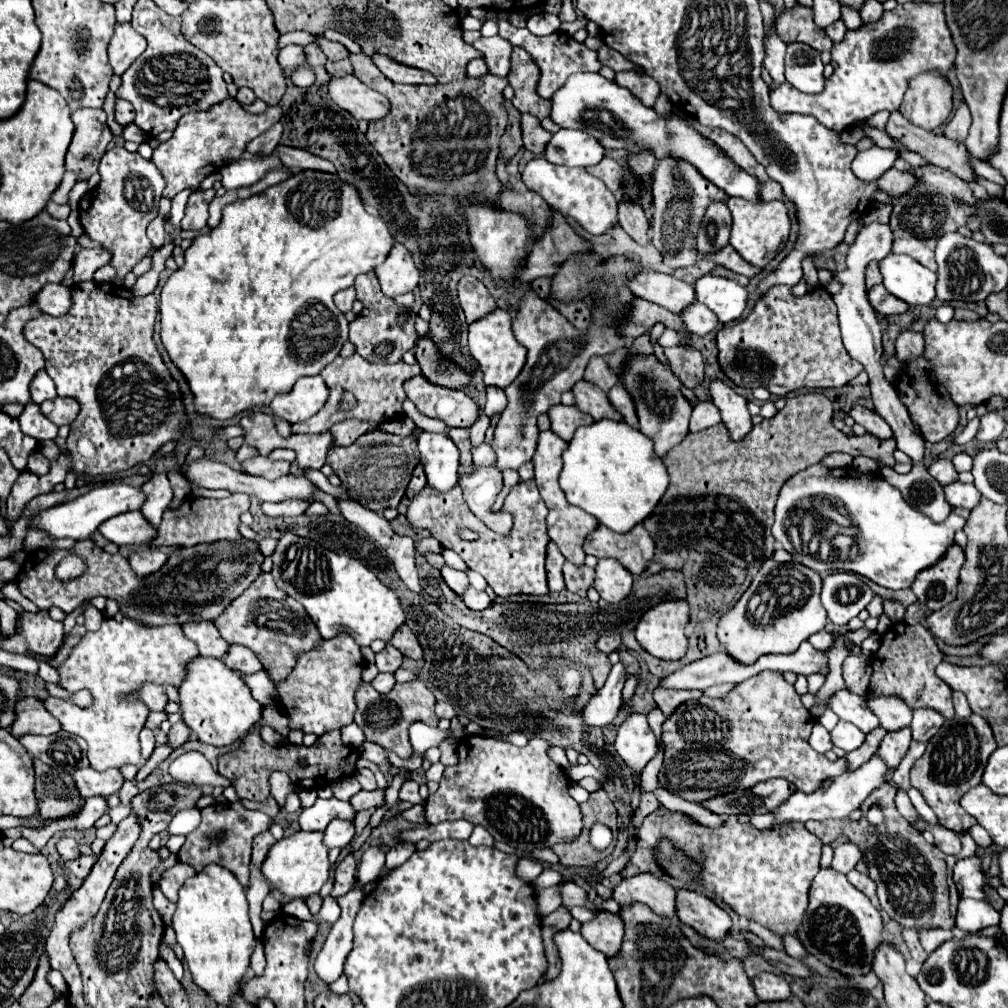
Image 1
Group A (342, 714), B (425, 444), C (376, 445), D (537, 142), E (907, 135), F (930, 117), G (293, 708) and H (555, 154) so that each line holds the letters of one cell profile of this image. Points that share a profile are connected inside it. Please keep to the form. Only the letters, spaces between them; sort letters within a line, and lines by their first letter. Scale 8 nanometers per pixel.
A G
B
C
D
E
F
H

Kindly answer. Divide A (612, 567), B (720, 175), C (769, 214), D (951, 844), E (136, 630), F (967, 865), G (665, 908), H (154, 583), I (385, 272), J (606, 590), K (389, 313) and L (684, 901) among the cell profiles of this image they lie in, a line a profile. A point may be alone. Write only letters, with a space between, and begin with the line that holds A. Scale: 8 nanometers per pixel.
A J
B
C
D
E
F
G
H
I
K
L

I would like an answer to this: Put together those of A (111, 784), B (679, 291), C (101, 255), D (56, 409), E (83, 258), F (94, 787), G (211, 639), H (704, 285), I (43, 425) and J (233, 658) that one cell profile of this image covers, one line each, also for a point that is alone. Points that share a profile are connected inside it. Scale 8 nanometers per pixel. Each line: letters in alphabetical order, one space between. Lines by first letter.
A F
B
C E
D
G
H
I
J

